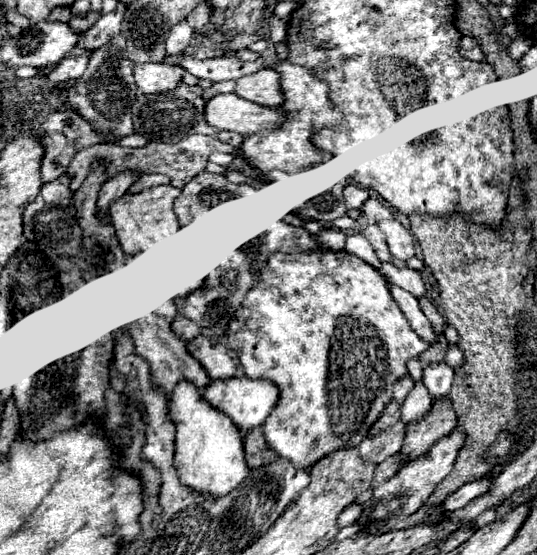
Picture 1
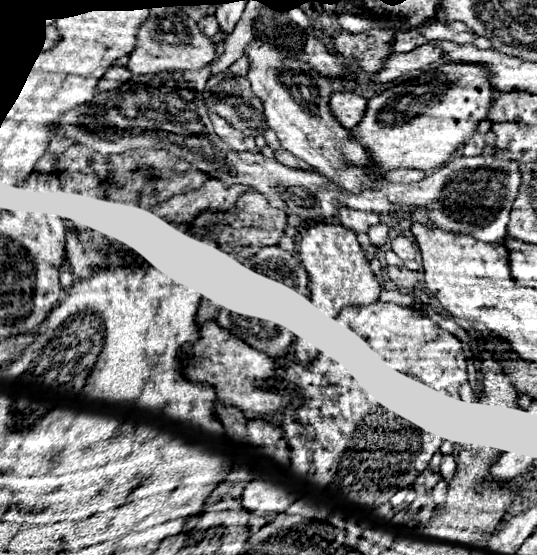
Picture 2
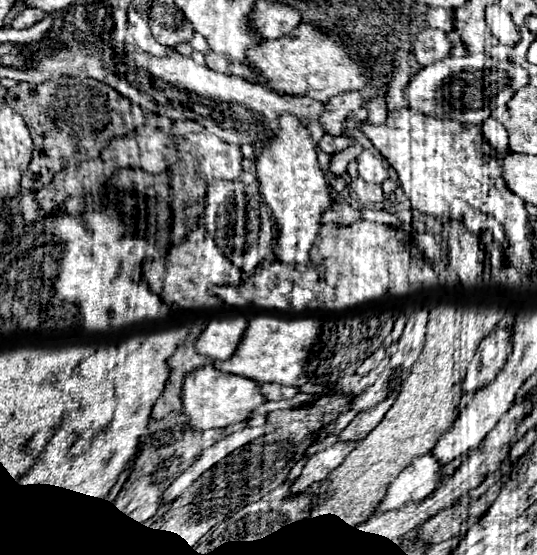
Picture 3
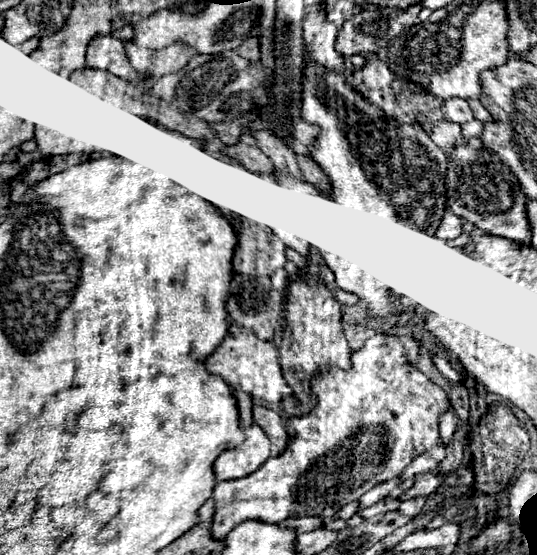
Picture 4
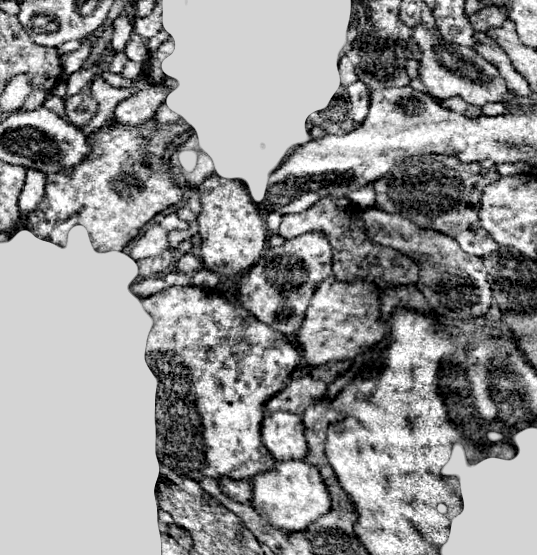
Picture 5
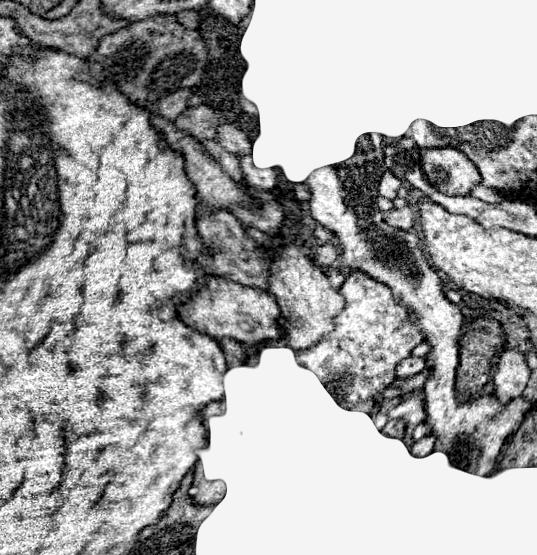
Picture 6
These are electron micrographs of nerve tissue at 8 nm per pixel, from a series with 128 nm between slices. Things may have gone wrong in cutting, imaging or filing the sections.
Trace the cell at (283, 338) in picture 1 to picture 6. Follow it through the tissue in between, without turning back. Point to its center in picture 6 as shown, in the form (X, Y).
(359, 357)

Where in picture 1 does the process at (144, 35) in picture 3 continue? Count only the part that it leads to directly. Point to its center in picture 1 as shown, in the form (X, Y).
(180, 37)

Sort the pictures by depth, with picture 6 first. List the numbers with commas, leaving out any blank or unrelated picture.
6, 4, 2, 3, 5, 1

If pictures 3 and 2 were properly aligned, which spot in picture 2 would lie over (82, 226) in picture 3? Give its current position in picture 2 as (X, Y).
(109, 329)

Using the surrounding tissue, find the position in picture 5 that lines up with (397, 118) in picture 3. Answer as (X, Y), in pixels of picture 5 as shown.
(124, 189)

